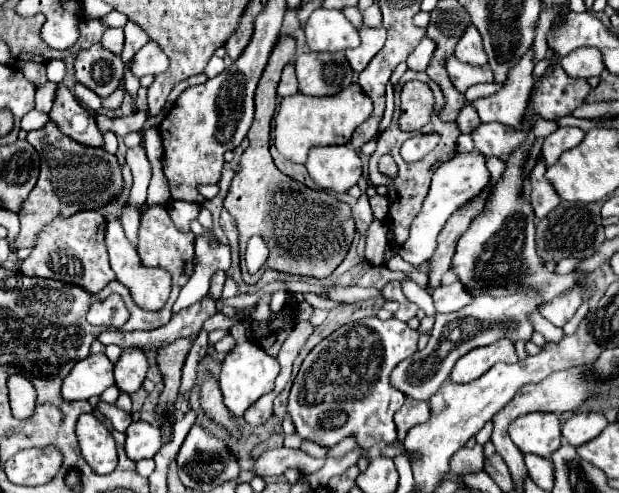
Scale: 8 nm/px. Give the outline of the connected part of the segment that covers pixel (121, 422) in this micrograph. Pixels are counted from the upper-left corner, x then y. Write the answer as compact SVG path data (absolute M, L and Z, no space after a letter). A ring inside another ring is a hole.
M99 404L97 406L99 410L103 410L105 412L105 416L109 416L111 418L111 422L113 422L113 426L115 426L115 430L119 430L119 432L125 432L125 428L129 426L129 416L125 414L125 412L121 412L117 406L111 406L111 404Z

